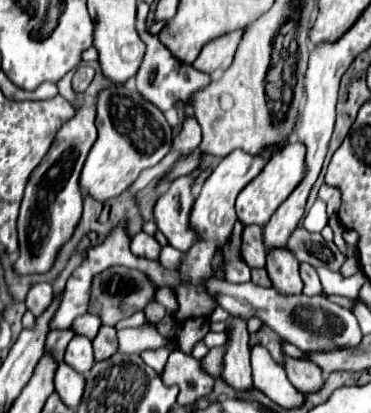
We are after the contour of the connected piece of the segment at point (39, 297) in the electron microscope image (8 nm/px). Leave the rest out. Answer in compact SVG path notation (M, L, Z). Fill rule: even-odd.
M36 283L32 285L32 289L28 291L28 297L26 297L26 307L38 317L52 301L54 297L54 291L52 291L52 285L50 283Z

